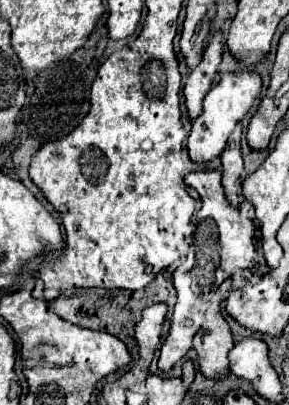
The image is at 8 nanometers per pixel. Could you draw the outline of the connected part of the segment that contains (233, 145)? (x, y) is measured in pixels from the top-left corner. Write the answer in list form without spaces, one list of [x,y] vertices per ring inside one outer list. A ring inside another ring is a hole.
[[[240,136],[238,138],[230,138],[224,152],[220,154],[222,160],[222,186],[226,192],[226,198],[232,206],[240,204],[240,176],[244,170],[244,162],[242,162],[242,152],[240,152]]]

